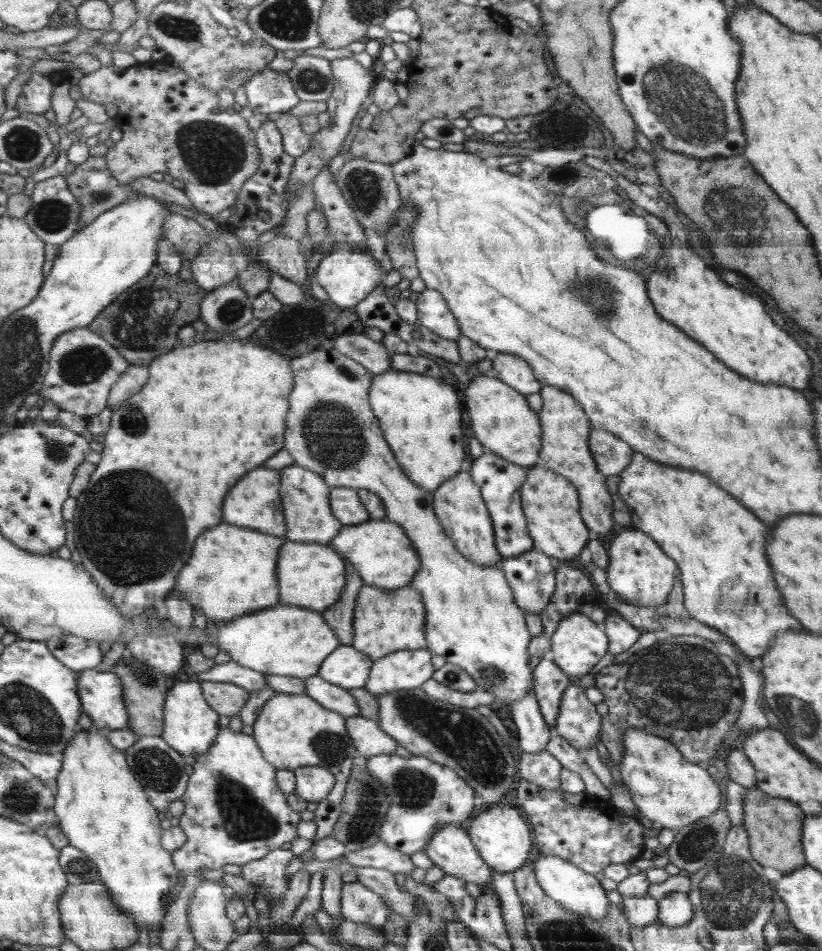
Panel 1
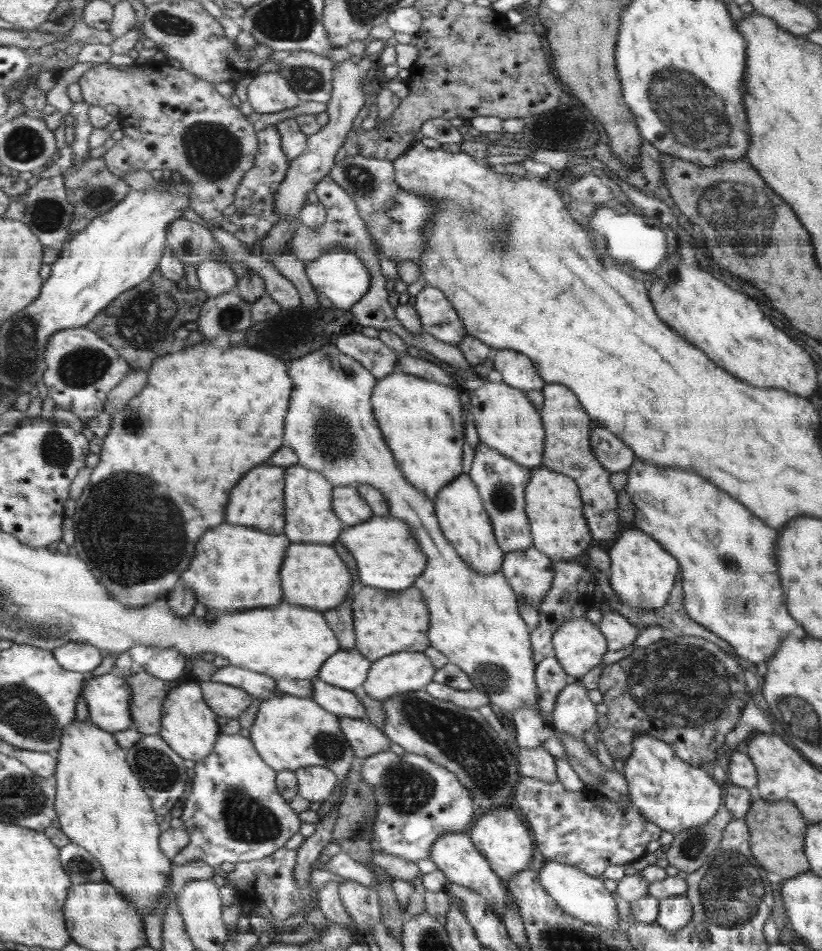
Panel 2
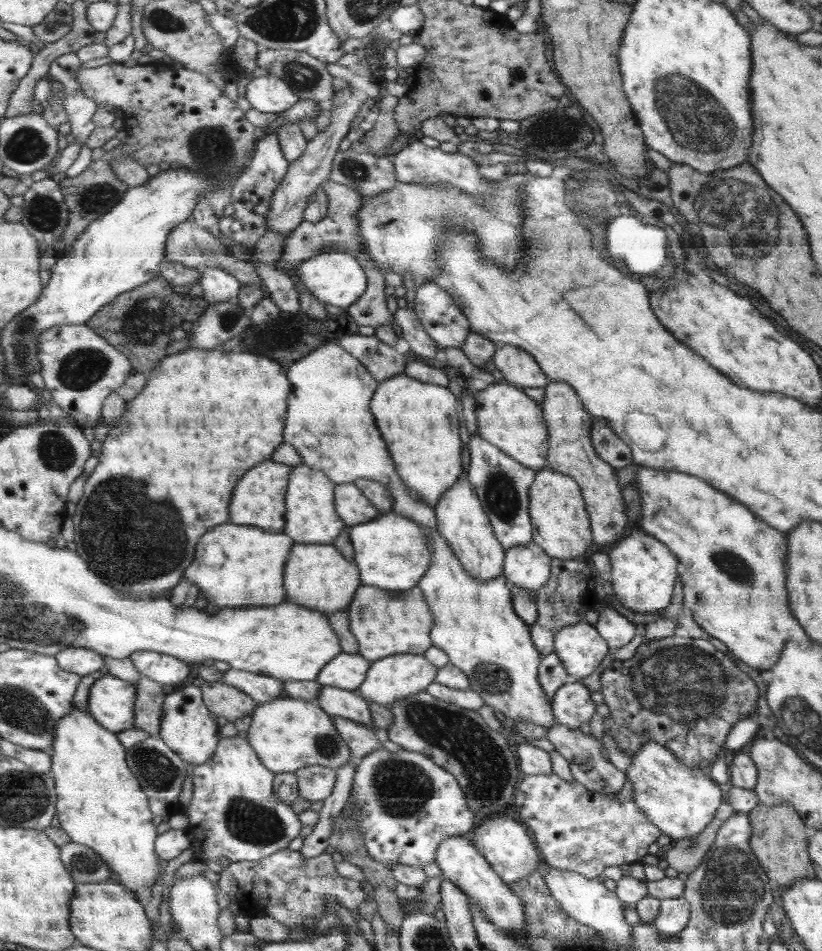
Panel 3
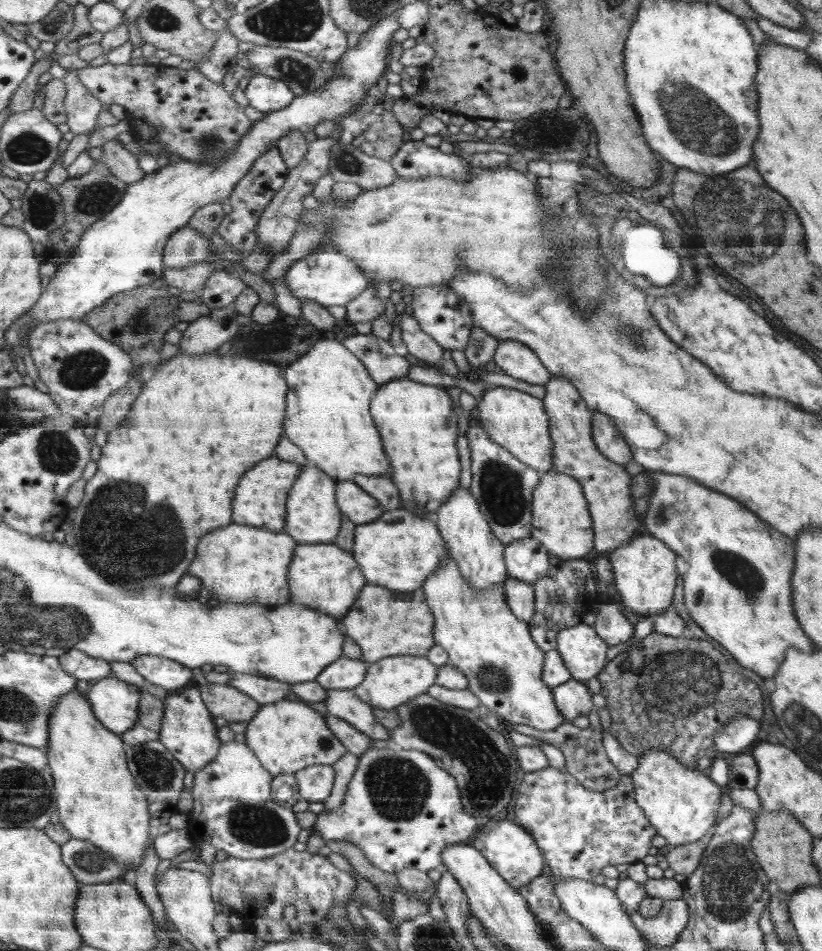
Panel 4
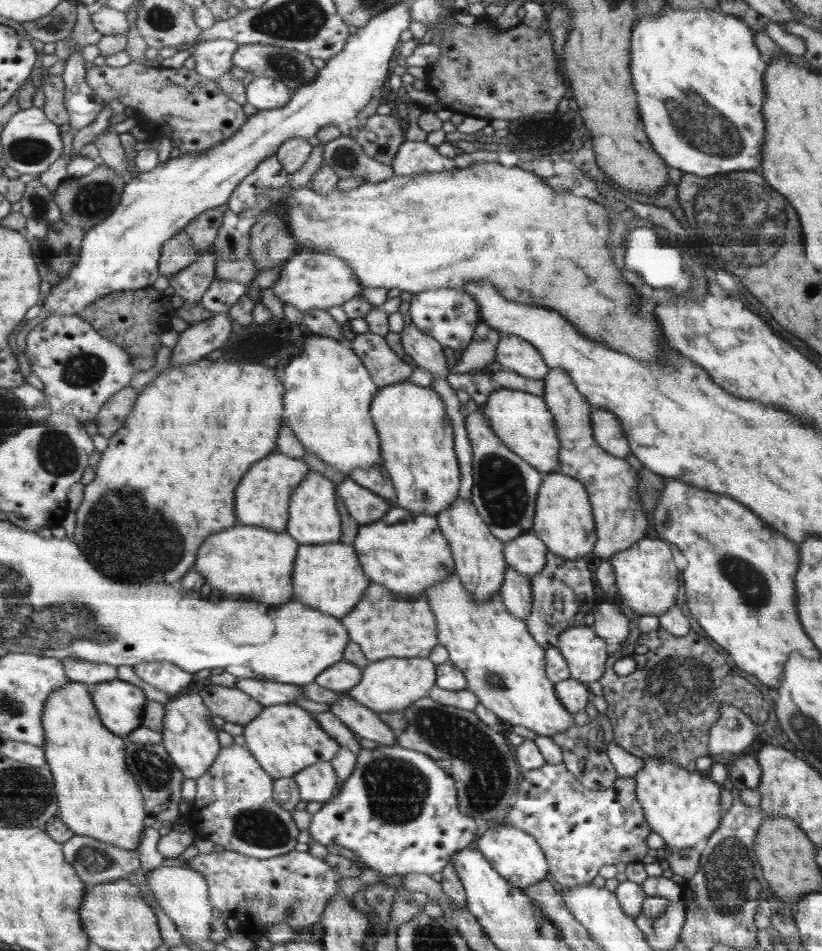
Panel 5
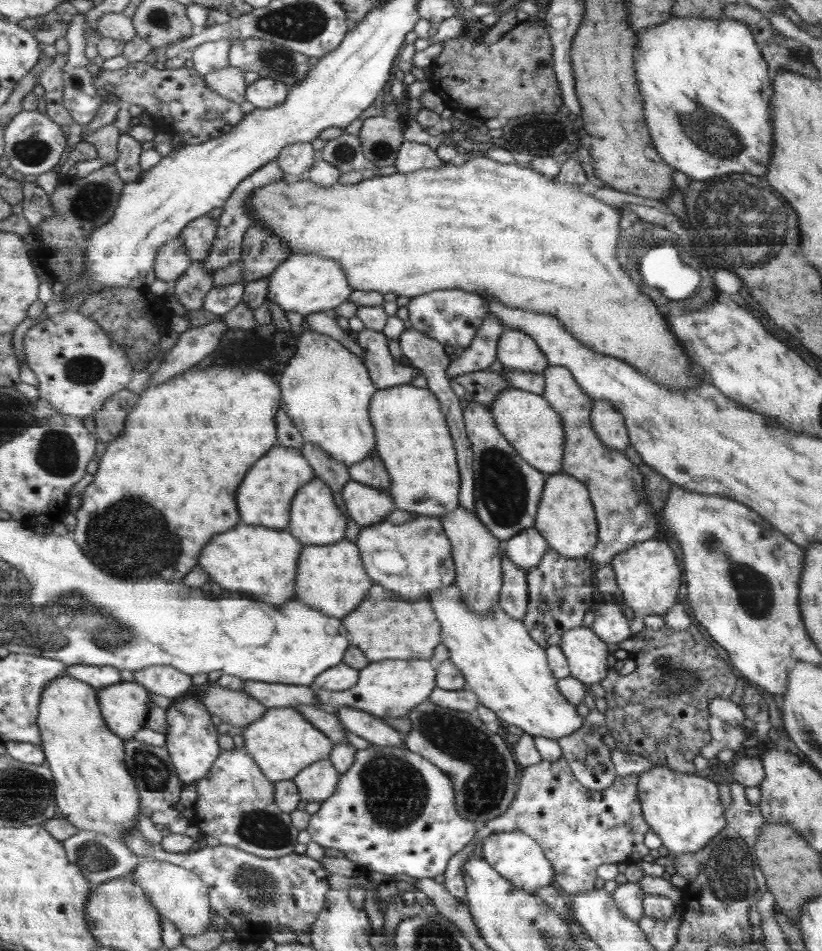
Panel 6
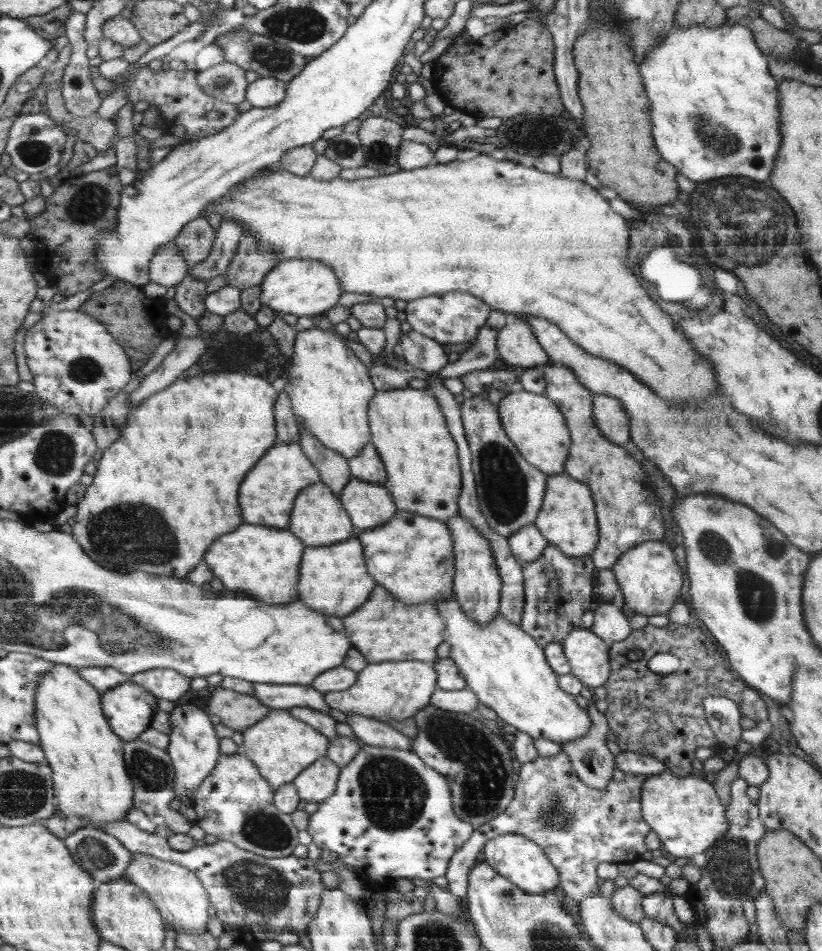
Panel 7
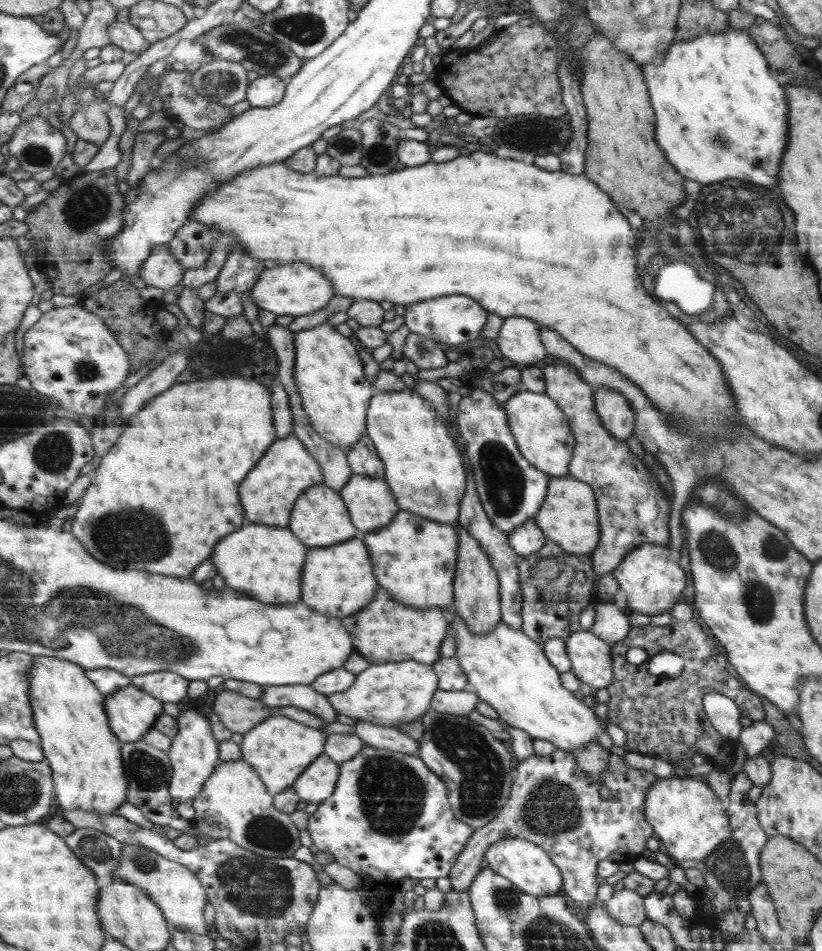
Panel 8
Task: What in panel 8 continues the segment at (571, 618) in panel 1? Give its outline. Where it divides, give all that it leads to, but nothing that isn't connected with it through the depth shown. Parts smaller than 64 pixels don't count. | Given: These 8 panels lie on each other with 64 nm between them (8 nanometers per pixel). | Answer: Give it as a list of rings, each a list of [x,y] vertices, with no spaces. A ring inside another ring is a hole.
[[[581,629],[565,639],[571,671],[593,690],[608,687],[612,682],[610,646],[595,633]]]

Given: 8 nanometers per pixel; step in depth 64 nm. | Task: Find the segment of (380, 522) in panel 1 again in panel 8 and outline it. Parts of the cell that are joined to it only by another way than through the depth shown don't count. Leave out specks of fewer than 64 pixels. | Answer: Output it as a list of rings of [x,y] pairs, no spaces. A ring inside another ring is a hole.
[[[399,511],[392,522],[379,530],[361,535],[368,540],[368,548],[372,548],[372,564],[376,564],[376,576],[380,576],[380,584],[392,592],[391,596],[405,605],[448,607],[454,603],[454,582],[459,562],[459,530],[454,525],[442,524],[427,517],[421,517],[410,511]]]

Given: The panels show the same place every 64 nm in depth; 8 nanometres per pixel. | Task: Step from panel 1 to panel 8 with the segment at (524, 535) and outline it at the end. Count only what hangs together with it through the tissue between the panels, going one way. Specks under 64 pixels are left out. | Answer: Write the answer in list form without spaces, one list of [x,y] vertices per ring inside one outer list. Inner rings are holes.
[[[464,388],[457,412],[457,425],[466,437],[468,463],[473,471],[476,490],[490,522],[509,533],[524,523],[534,521],[547,498],[550,476],[532,465],[519,450],[511,432],[507,411],[488,392],[480,388]]]

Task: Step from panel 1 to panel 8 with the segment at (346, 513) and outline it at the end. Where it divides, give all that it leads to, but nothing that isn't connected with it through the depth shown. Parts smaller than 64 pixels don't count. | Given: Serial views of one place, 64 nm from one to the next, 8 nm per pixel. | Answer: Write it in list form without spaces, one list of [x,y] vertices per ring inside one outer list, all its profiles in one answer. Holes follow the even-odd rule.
[[[353,474],[339,493],[351,514],[351,520],[358,529],[359,535],[388,526],[400,511],[395,495],[391,492],[390,486],[383,478]]]

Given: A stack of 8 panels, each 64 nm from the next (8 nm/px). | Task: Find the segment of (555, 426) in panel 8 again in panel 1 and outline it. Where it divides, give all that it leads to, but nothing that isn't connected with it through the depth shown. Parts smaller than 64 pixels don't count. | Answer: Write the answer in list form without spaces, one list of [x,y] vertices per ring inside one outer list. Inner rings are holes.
[[[476,375],[468,387],[463,387],[467,425],[484,450],[524,467],[535,466],[542,450],[543,428],[539,414],[532,412],[523,393],[494,375]]]

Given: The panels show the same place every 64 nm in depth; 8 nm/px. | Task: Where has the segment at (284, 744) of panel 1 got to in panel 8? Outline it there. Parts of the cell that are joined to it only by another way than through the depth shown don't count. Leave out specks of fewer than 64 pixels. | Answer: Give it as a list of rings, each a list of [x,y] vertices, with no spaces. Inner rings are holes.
[[[273,713],[271,718],[263,720],[245,734],[243,759],[255,769],[271,794],[280,794],[293,787],[294,780],[299,779],[307,767],[326,752],[327,735],[292,717]]]

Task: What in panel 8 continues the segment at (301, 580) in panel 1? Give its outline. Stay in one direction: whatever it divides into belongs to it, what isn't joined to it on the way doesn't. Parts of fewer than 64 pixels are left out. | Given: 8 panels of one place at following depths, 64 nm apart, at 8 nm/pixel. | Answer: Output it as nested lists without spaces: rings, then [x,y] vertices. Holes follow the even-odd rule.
[[[361,535],[347,542],[332,545],[332,548],[312,548],[308,552],[308,568],[304,568],[304,604],[312,604],[318,612],[328,616],[346,618],[358,610],[362,610],[368,602],[372,602],[378,582],[372,574],[369,550],[366,550]]]

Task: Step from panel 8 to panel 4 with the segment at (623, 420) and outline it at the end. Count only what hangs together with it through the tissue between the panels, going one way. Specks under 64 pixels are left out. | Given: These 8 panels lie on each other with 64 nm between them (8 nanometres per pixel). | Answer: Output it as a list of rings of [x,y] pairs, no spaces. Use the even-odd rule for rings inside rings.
[[[596,412],[591,420],[592,438],[596,448],[616,464],[626,465],[634,457],[623,434],[610,416]]]

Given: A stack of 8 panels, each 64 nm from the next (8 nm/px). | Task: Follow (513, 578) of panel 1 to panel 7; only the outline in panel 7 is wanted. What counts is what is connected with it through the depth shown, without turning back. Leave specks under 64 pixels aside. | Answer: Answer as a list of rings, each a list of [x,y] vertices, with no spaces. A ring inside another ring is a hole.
[[[528,524],[507,539],[512,556],[522,565],[538,560],[538,556],[549,546],[536,525]]]

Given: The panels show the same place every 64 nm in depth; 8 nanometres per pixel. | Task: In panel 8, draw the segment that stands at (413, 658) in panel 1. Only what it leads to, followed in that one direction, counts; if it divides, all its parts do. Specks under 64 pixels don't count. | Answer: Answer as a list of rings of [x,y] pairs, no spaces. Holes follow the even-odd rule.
[[[406,660],[376,663],[360,672],[347,691],[328,695],[327,698],[340,714],[372,724],[398,727],[402,723],[410,723],[427,714],[438,691],[436,684],[438,678],[434,670],[423,662]]]

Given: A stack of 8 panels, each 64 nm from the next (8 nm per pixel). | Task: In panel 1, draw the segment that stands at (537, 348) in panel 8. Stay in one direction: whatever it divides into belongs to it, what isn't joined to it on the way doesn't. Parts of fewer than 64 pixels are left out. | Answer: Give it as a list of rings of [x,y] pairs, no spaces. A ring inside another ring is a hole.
[[[500,352],[491,355],[493,368],[498,372],[498,379],[511,385],[524,396],[536,395],[540,390],[540,382],[534,370],[523,357]]]

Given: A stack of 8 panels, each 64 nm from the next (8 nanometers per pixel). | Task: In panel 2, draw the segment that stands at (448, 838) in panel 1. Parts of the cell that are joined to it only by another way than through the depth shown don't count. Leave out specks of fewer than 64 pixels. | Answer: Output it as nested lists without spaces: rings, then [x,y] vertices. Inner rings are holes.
[[[452,832],[440,835],[440,838],[436,839],[435,846],[432,846],[430,859],[444,872],[446,880],[475,890],[479,896],[488,900],[488,903],[491,904],[491,907],[498,913],[500,920],[502,920],[509,901],[506,889],[503,888],[499,876],[491,868],[491,864],[488,864],[483,853],[475,847],[469,833]]]

